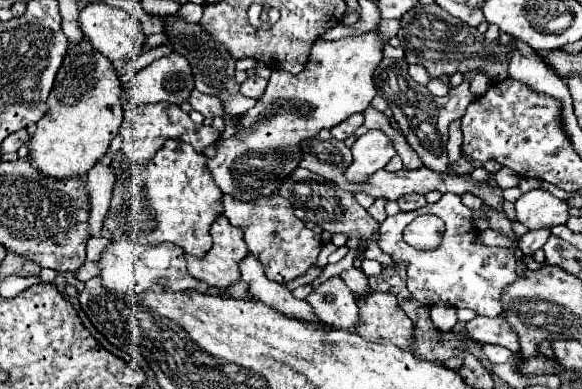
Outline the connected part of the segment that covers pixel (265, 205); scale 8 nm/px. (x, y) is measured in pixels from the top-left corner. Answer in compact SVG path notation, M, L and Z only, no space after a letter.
M224 194L224 216L232 226L240 228L244 234L244 242L250 248L250 254L262 262L264 274L278 284L286 284L312 268L322 250L320 234L308 230L302 220L294 216L294 208L282 196L258 198L256 202L240 202L228 194Z

